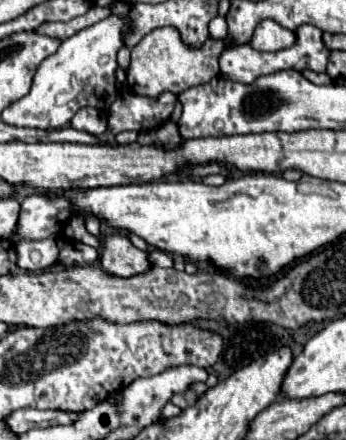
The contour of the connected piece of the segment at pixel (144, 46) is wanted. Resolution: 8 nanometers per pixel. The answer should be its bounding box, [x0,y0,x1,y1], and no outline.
[127,26,233,98]

